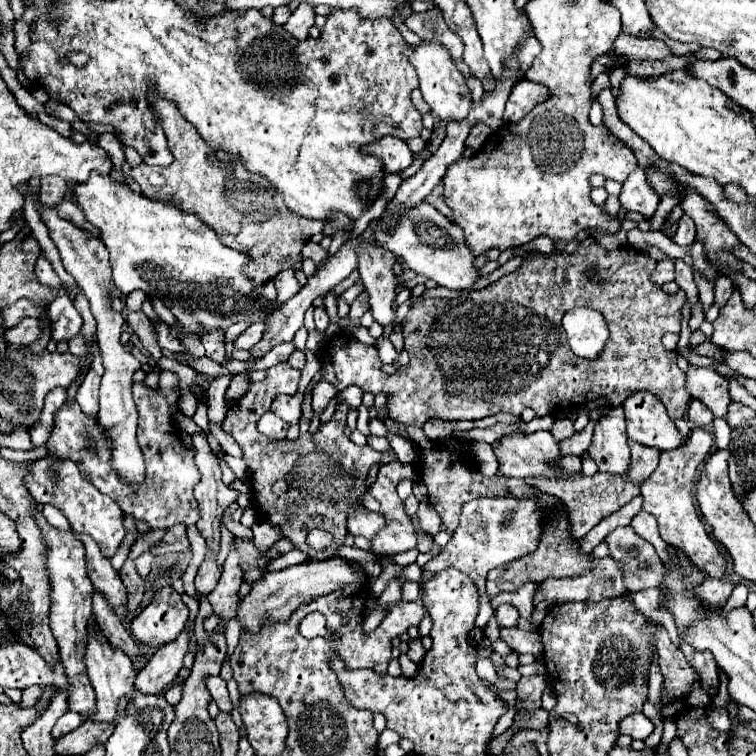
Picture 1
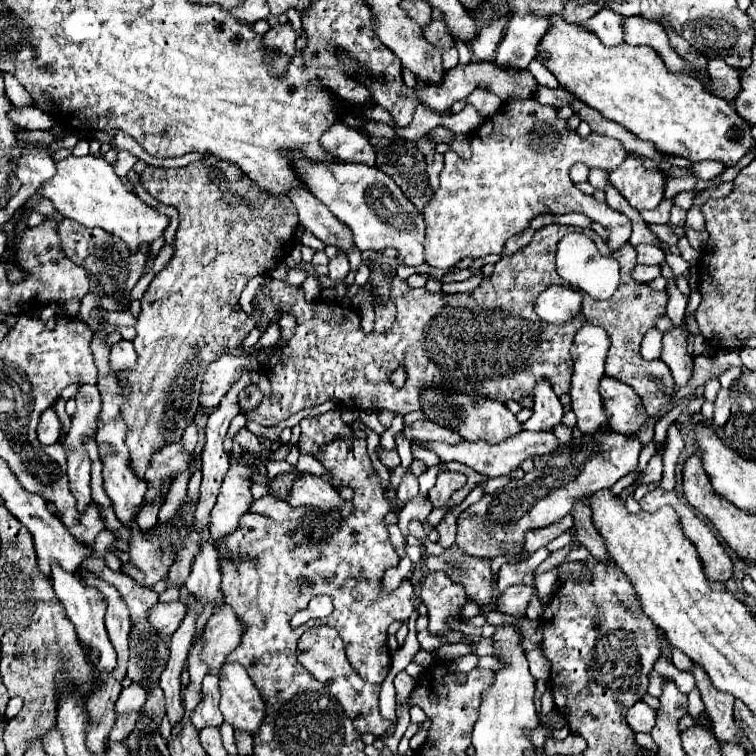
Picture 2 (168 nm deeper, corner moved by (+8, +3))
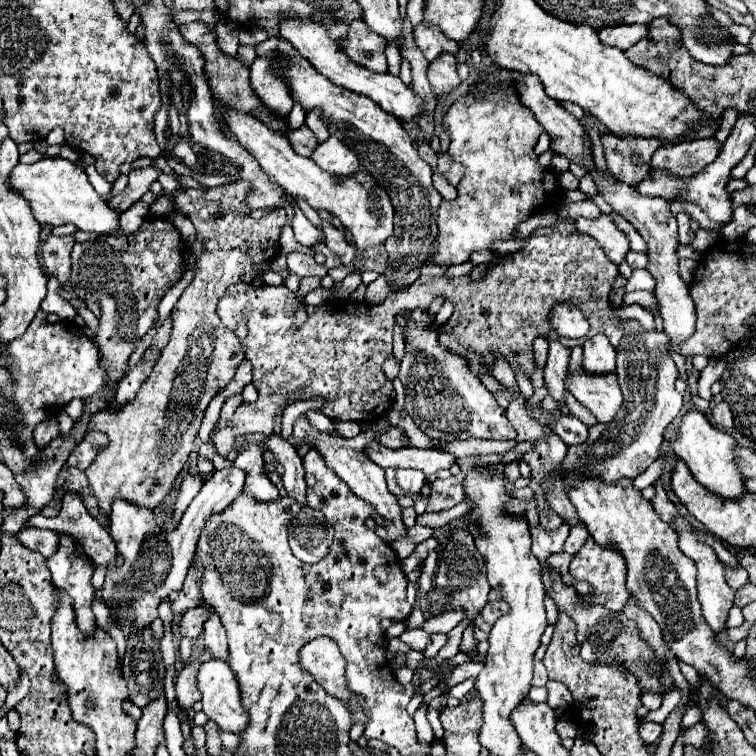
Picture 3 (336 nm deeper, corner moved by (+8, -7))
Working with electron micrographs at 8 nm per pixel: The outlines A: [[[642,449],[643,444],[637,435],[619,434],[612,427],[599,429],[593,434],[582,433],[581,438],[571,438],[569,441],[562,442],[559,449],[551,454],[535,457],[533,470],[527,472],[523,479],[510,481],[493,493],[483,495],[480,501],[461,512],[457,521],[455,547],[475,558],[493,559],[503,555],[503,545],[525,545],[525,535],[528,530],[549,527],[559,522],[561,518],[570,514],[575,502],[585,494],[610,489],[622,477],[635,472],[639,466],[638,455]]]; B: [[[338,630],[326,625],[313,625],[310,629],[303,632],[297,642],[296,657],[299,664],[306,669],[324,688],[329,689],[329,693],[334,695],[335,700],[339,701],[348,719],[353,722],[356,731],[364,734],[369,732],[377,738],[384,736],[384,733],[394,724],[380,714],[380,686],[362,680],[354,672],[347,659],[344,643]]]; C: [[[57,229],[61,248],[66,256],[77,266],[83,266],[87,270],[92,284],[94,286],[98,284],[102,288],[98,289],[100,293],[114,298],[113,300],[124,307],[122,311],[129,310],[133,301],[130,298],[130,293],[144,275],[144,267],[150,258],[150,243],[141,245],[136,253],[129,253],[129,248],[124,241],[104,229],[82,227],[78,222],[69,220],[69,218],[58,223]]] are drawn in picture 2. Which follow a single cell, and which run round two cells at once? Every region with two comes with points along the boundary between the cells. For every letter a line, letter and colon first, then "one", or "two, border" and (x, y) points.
A: one
B: one
C: one

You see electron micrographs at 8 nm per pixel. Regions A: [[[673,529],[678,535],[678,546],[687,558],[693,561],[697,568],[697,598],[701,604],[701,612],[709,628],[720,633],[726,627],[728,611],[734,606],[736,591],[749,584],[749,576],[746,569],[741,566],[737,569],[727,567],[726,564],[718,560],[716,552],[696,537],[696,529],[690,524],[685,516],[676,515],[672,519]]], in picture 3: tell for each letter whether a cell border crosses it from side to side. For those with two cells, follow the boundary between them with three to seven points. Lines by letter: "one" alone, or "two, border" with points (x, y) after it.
A: two, border (727, 567), (726, 581), (737, 590)

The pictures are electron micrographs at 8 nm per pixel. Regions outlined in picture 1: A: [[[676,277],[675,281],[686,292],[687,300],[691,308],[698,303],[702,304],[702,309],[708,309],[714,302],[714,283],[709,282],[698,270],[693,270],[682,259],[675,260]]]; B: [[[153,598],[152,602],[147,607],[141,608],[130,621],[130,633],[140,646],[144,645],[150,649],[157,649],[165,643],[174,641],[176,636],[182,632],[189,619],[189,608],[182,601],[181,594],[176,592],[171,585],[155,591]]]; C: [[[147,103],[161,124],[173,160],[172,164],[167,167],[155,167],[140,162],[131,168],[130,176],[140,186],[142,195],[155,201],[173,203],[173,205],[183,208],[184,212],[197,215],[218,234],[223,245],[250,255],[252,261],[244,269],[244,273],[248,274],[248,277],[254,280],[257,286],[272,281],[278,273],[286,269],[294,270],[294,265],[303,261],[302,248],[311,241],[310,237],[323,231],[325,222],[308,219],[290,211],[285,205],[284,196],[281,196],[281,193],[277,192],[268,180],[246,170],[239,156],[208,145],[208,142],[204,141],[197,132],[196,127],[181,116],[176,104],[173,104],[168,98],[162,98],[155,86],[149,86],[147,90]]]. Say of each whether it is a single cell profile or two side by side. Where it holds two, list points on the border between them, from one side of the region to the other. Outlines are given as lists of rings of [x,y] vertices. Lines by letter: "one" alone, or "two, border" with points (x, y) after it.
A: two, border (693, 270), (696, 285), (699, 299)
B: one
C: one

